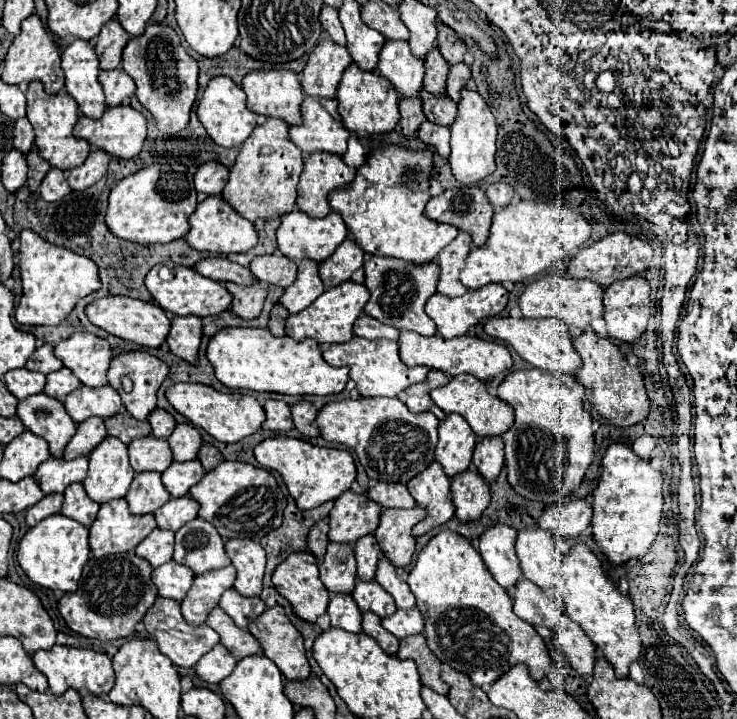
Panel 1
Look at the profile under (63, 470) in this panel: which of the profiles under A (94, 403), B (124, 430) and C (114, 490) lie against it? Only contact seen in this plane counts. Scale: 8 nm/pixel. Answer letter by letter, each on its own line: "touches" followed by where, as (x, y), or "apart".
A: apart
B: apart
C: touches (87, 469)

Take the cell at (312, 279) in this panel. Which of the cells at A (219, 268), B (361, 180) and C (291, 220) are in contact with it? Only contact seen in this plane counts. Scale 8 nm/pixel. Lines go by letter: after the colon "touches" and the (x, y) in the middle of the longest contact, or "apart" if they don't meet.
A: apart
B: apart
C: touches (309, 260)

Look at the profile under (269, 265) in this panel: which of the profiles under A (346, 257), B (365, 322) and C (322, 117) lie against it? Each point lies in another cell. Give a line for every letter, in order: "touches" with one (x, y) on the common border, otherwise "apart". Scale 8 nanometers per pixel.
A: apart
B: apart
C: apart

